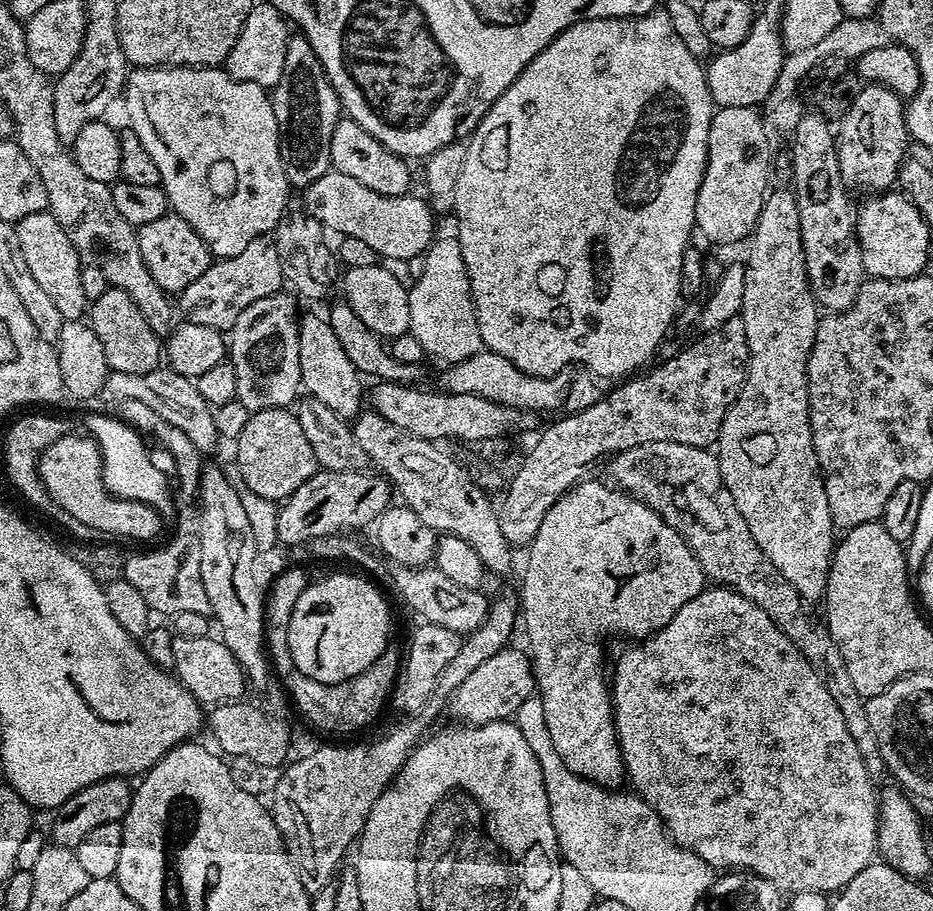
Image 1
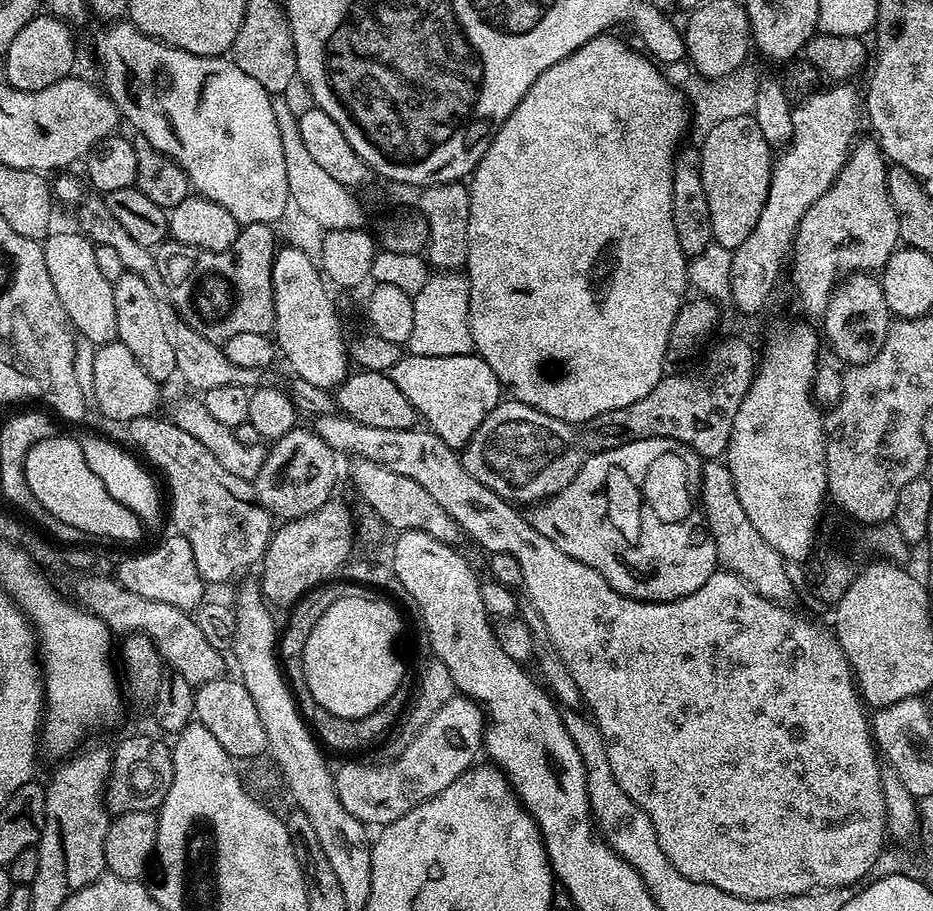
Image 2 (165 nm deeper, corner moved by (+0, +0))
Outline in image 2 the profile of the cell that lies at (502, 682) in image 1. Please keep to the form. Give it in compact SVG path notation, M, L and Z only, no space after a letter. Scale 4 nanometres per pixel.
M463 694L452 696L450 702L446 702L446 706L442 706L442 710L438 710L438 714L430 718L430 722L406 745L403 752L392 758L396 760L390 761L389 764L344 764L340 769L337 767L334 779L336 793L342 806L365 826L392 824L398 818L402 818L402 814L417 808L422 801L437 796L446 786L450 786L450 782L454 782L457 777L473 767L472 759L475 758L476 751L481 751L485 727L486 713L475 700L469 700Z

